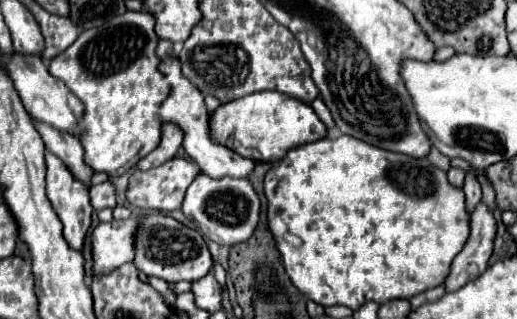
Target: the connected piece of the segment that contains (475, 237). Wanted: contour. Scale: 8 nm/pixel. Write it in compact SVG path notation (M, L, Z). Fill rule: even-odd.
M479 202L475 206L475 214L471 214L471 236L465 244L465 248L455 256L451 274L445 282L445 292L455 292L461 286L465 286L469 280L473 280L477 274L483 274L487 270L487 262L493 252L493 238L497 232L495 218L485 202ZM475 264L477 274L469 274L467 268Z

